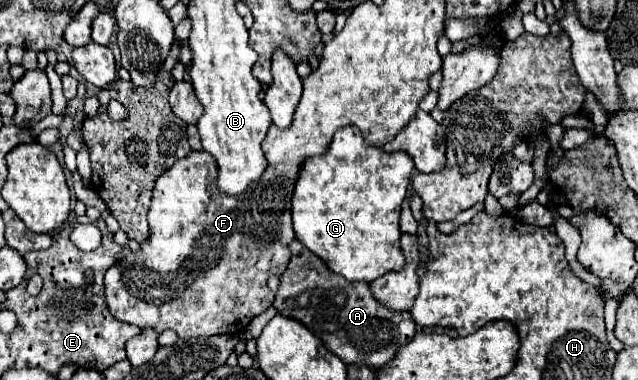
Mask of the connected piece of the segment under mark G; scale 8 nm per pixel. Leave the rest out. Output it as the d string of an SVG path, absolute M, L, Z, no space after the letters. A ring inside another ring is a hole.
M349 126L347 134L334 134L326 154L300 166L292 194L296 238L346 280L372 282L390 270L400 270L406 260L400 248L400 210L412 168L408 154L388 154L366 144L355 126Z

